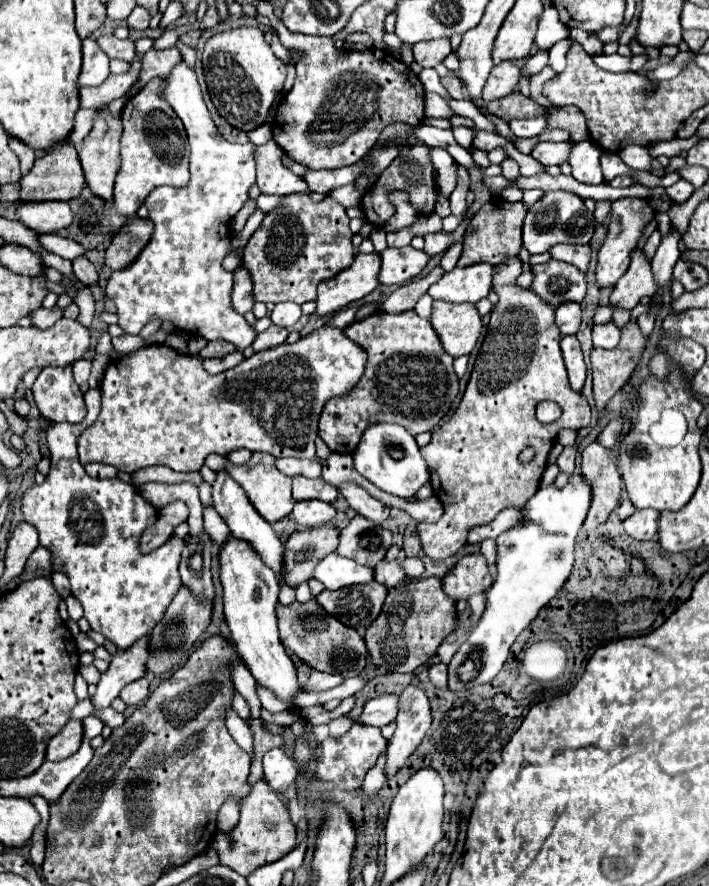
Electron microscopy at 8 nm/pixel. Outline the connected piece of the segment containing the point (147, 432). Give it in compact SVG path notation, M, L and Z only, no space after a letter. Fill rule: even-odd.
M322 326L294 344L274 346L254 352L232 370L210 376L194 356L180 356L164 344L150 344L128 353L108 366L100 384L102 410L92 428L84 430L78 440L82 464L102 462L122 472L136 472L146 466L168 466L176 472L200 470L204 458L212 452L228 454L236 448L260 450L278 458L314 458L314 440L318 436L318 418L328 400L350 392L362 378L366 352L352 344L344 330Z

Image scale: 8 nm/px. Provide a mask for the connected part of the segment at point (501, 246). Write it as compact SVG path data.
M494 198L492 202L484 204L472 218L464 234L464 250L458 260L458 266L470 266L470 264L480 264L488 262L492 266L498 266L510 256L518 256L522 248L522 222L526 218L528 208L524 202L506 202L502 198Z

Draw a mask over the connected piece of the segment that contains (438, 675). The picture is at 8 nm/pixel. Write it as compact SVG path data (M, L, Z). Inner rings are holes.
M432 664L428 668L428 678L434 686L438 688L446 688L446 676L448 676L448 670L446 670L446 664Z

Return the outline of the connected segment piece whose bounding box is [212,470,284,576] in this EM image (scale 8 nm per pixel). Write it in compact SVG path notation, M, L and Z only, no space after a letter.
M226 470L216 472L216 480L212 484L212 502L214 502L214 510L224 518L230 532L236 538L248 540L252 544L252 548L260 554L264 564L268 564L276 572L276 576L280 576L282 574L282 550L284 550L282 542L274 534L272 526L266 520L262 520L262 516L258 516L256 508L250 504L250 500L246 496L246 492L242 490L242 486L236 484L236 480L232 480L232 476Z

